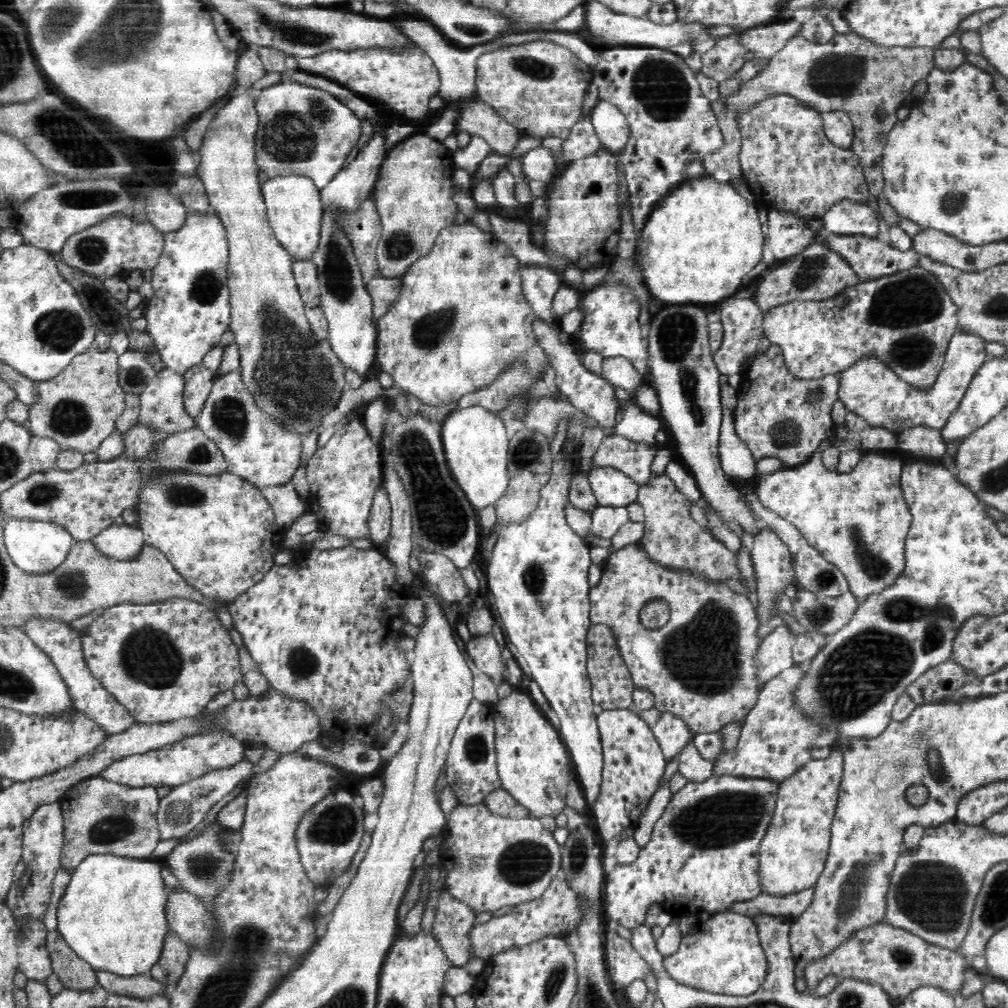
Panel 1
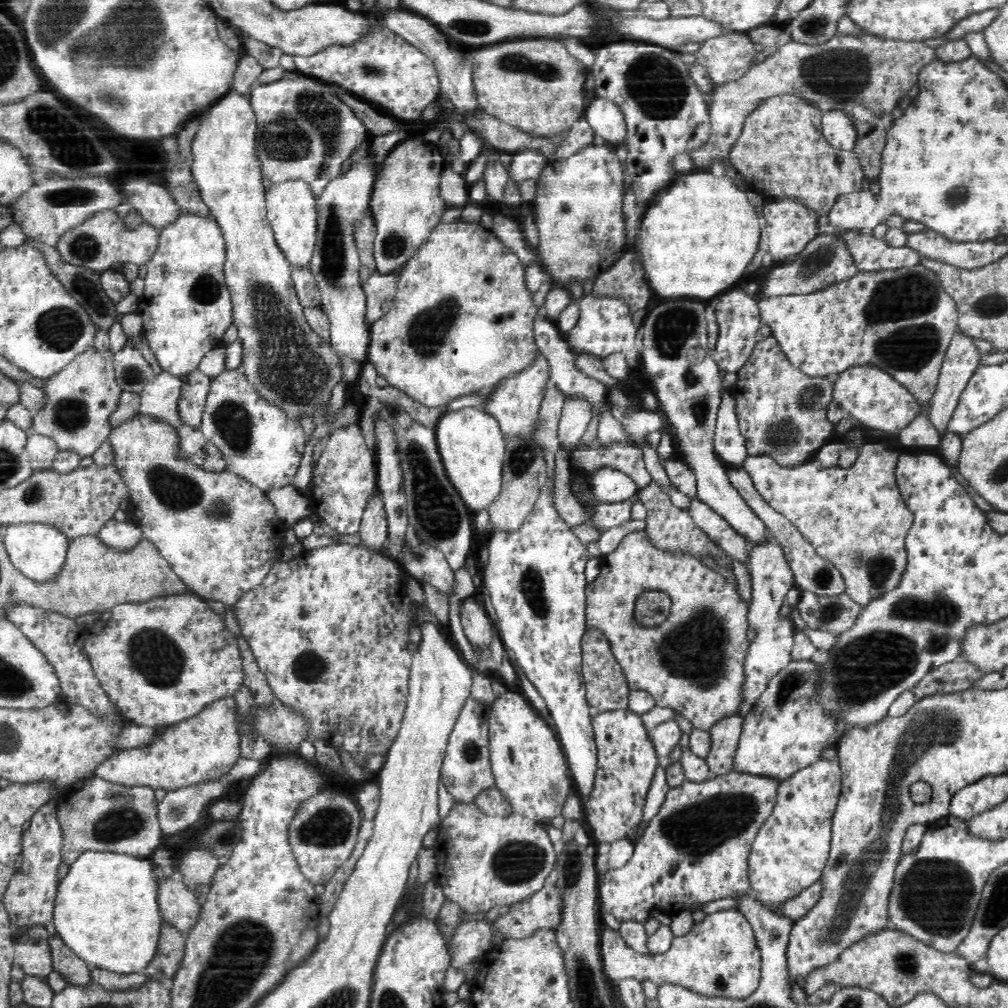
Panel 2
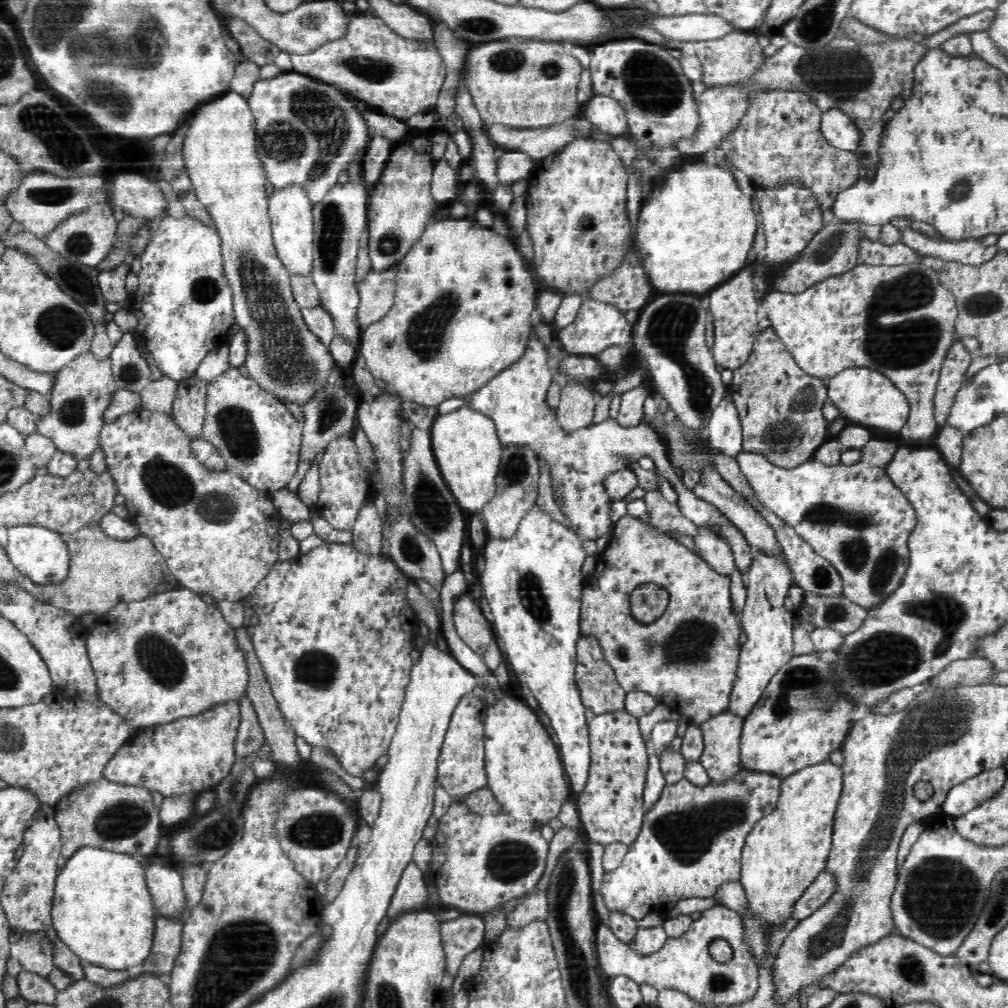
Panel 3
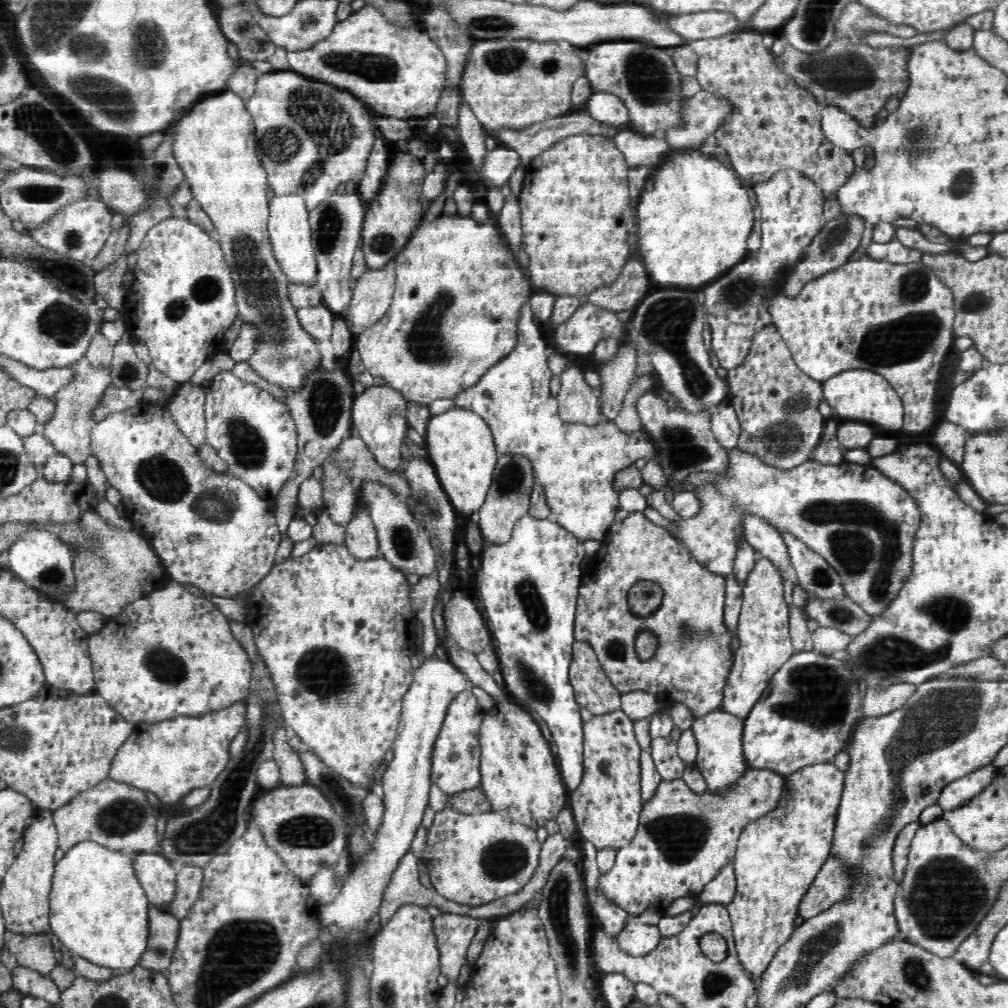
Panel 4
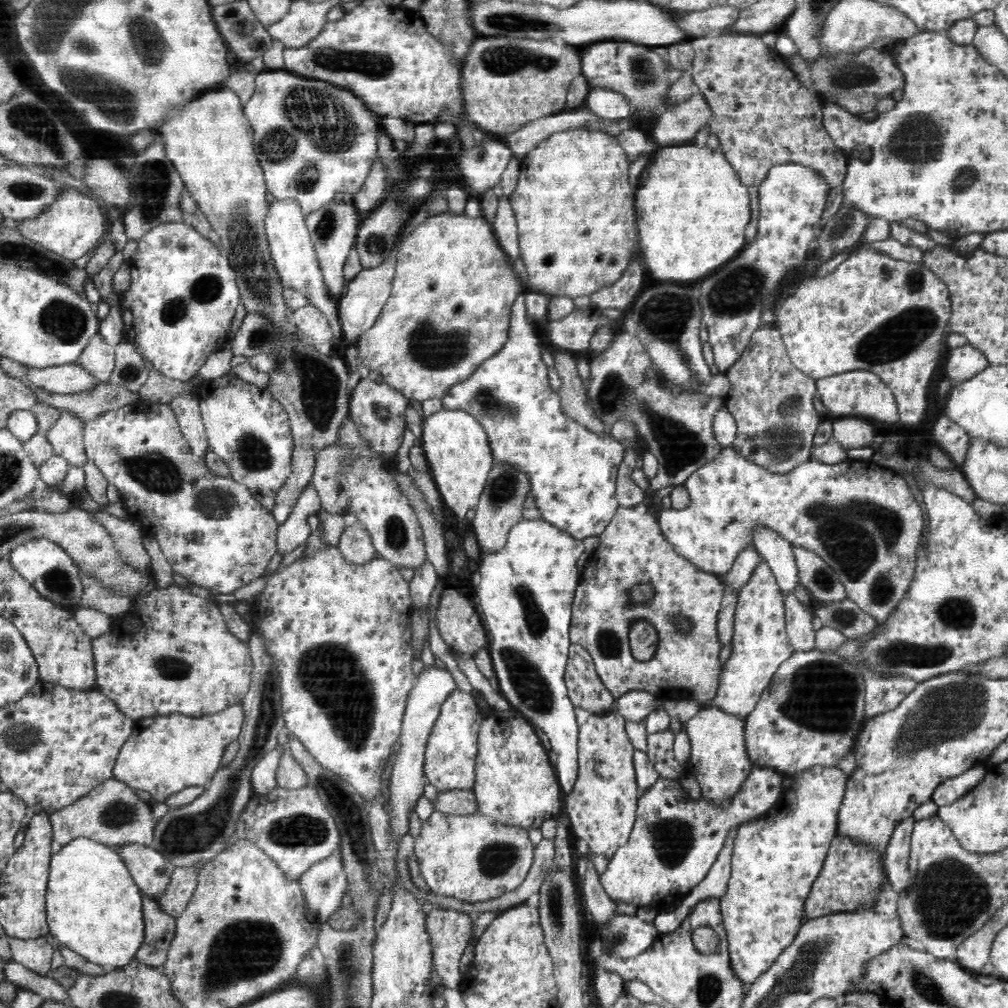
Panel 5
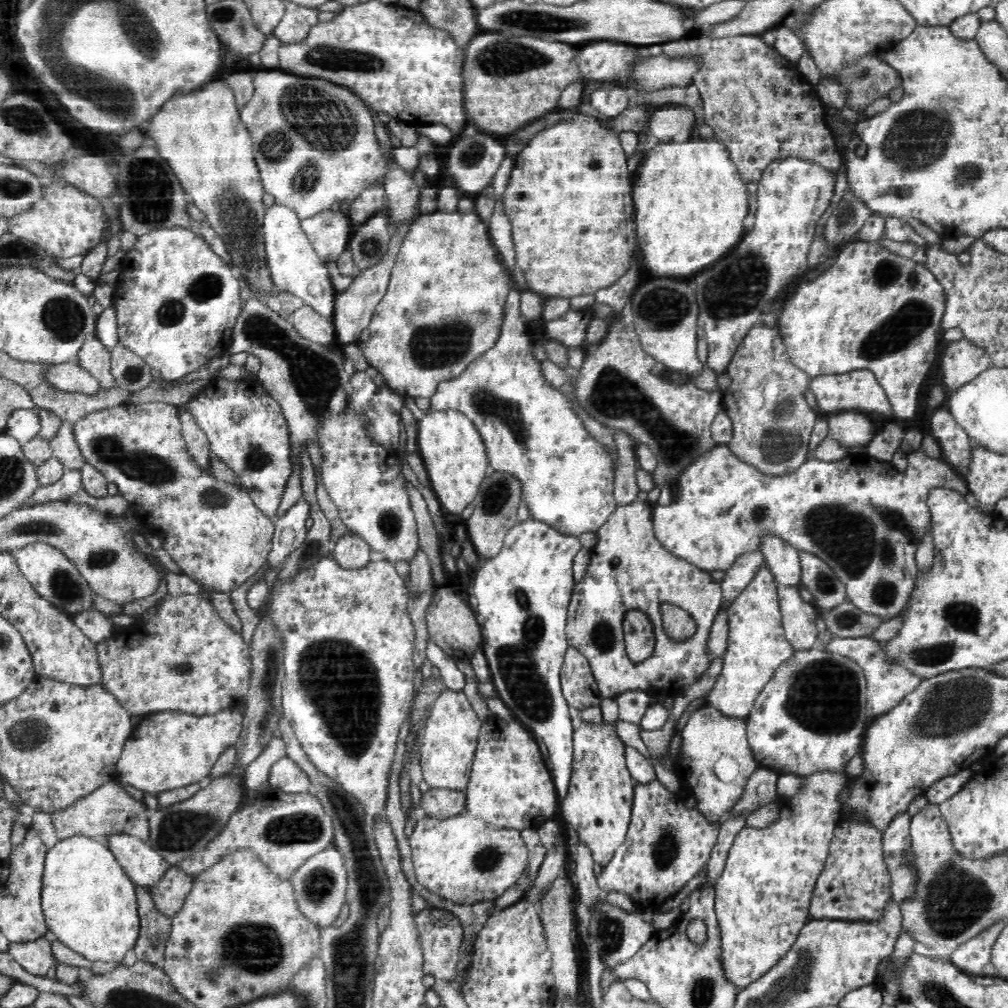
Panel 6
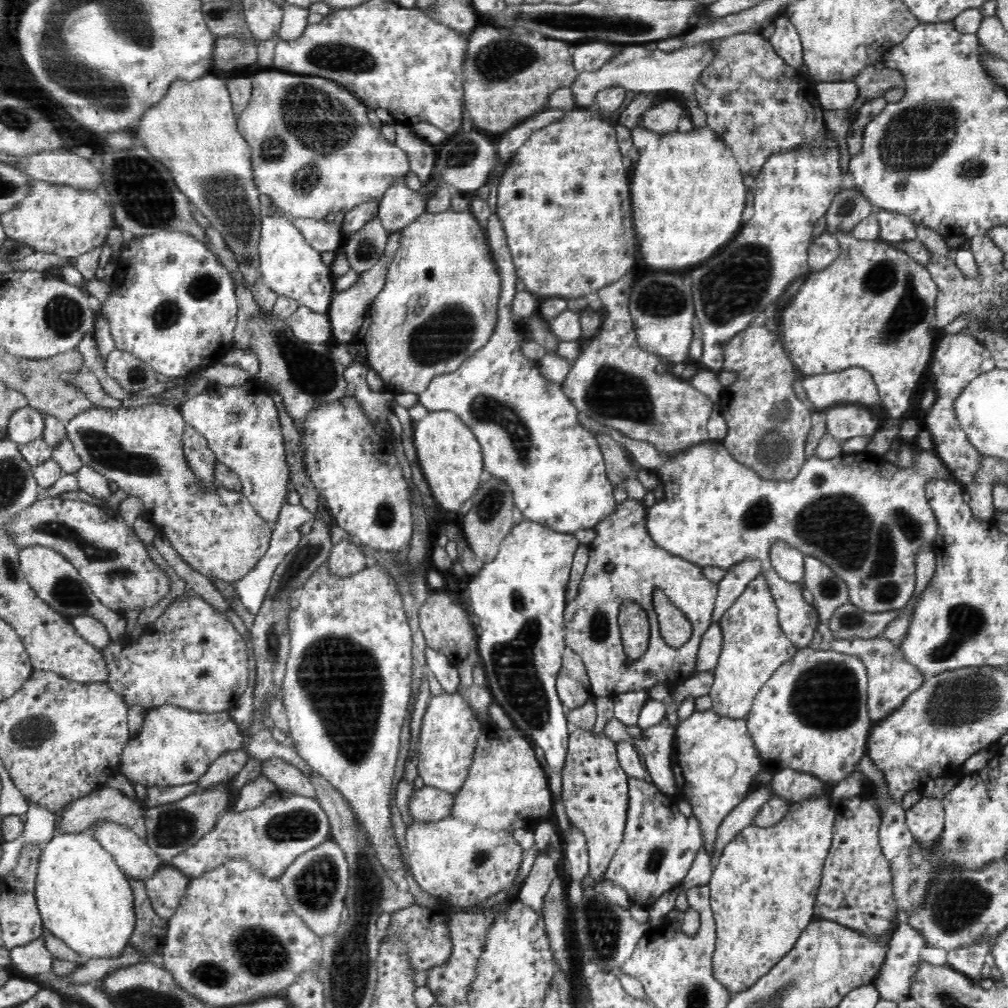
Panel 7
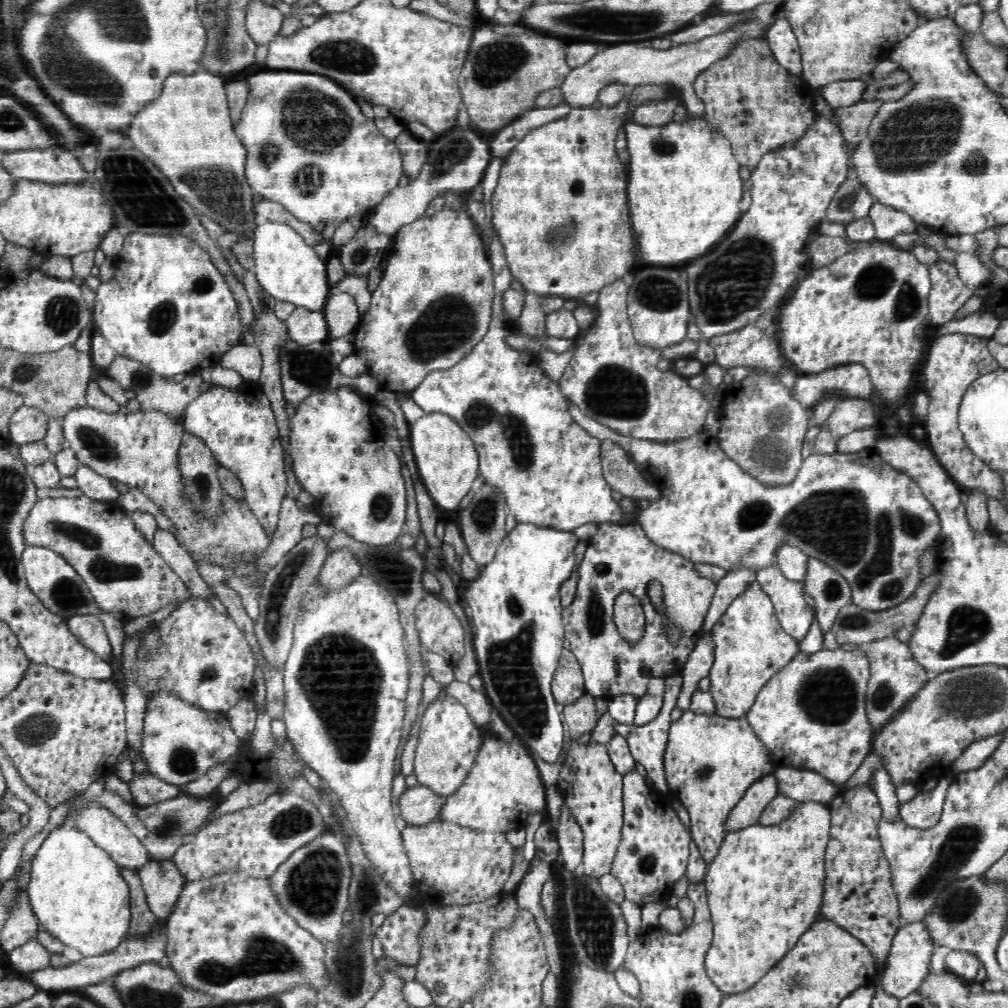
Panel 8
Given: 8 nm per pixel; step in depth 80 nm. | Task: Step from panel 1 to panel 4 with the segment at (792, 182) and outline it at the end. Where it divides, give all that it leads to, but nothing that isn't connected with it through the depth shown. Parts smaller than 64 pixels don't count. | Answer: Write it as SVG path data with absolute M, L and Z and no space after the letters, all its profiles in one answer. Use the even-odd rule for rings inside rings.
M730 32L717 38L706 38L690 42L690 47L697 54L697 72L695 77L701 89L716 97L721 94L728 98L734 110L715 130L717 146L722 146L730 158L732 168L744 184L751 186L772 180L774 174L782 170L794 170L806 176L807 180L818 185L819 192L824 193L824 200L834 199L838 189L854 174L856 167L851 151L832 144L826 138L821 127L823 106L815 101L809 90L800 88L789 80L781 70L773 66L774 53L770 53L763 43L763 32Z

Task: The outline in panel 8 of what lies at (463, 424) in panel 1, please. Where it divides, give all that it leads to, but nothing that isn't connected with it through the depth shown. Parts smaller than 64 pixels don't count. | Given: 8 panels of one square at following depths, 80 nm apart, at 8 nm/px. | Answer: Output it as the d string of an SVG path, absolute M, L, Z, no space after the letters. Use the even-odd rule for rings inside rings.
M425 413L411 423L410 441L418 466L419 478L431 498L447 511L459 511L460 502L466 501L470 486L480 474L477 448L465 429L449 414Z

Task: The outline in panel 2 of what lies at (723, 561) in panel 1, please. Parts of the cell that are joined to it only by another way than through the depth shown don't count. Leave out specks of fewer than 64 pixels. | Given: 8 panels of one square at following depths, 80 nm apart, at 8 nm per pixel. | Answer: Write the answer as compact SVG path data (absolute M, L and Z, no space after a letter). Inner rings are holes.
M652 481L648 487L639 489L637 498L638 502L646 506L645 531L656 548L662 551L682 550L688 554L694 554L694 556L700 556L700 554L718 556L718 554L722 554L723 548L716 548L713 539L694 522L687 512L676 508L674 504L670 504L668 496L662 494L662 490L660 490L660 486L656 482Z

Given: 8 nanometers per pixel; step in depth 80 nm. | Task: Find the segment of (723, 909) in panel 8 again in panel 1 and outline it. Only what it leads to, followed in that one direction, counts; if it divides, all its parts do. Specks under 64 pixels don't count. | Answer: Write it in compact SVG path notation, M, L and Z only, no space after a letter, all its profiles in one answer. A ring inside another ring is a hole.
M834 746L828 758L812 759L794 774L779 782L775 813L759 846L758 880L763 893L784 896L814 887L818 882L829 854L831 824L837 807L843 770L844 755Z

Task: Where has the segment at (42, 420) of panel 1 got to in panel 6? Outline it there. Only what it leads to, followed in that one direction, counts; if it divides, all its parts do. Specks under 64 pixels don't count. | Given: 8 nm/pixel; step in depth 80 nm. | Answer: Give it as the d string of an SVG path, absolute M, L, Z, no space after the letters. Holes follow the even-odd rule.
M65 419L60 424L58 431L52 435L51 448L53 457L62 462L65 469L80 470L87 464L82 457L81 448L78 447L74 426Z

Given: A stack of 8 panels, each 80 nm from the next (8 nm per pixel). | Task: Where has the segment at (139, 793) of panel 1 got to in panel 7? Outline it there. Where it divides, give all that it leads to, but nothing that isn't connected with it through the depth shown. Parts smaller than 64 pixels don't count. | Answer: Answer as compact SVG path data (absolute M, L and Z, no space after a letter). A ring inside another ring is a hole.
M101 786L91 791L85 797L82 797L72 803L61 814L61 821L57 832L64 833L84 833L92 830L98 821L110 821L114 824L124 825L127 829L132 830L136 836L141 839L147 837L147 828L145 823L145 807L138 799L132 800L116 788Z

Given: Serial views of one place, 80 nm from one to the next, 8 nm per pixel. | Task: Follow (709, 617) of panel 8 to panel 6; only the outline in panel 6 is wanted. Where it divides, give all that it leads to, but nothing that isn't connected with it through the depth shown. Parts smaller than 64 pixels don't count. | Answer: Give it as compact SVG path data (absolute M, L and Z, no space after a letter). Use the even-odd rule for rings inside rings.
M760 550L739 556L738 560L726 571L725 578L720 582L723 600L721 609L727 609L731 605L731 602L754 579L759 567L765 564L765 558Z

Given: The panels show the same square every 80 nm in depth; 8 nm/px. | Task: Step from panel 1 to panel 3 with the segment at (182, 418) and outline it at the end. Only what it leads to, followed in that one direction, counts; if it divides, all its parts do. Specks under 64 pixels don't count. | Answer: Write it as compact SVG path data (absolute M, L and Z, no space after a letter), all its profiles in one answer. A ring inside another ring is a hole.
M163 375L161 379L151 380L139 393L141 406L156 413L172 415L173 400L178 390L179 381Z

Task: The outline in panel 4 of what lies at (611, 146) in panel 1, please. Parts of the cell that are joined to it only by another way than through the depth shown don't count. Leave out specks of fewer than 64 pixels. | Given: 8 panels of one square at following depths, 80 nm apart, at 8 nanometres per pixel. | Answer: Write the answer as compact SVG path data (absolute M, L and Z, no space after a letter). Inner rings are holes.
M594 92L584 109L594 120L620 131L628 127L630 113L612 94Z

